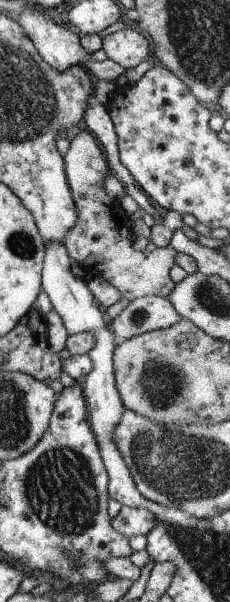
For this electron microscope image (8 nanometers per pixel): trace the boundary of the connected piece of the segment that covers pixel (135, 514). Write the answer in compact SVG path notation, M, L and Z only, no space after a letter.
M122 506L111 519L112 529L124 537L146 535L153 528L153 515L144 508L129 508Z

